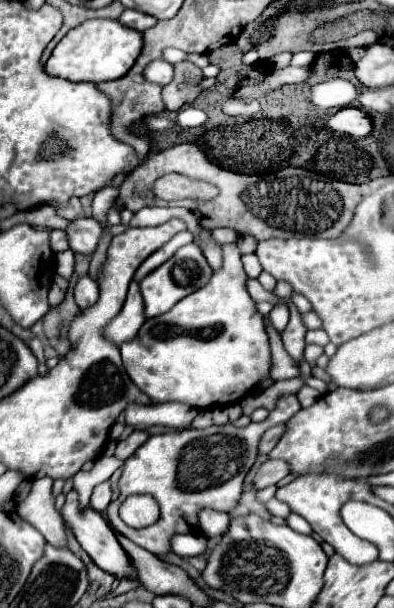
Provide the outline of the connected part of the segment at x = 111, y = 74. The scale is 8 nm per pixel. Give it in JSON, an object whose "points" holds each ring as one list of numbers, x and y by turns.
{"points":[[91,19,75,29,71,29,53,49,49,61,45,63,45,71,51,77,61,77,75,83,101,83,123,77,141,53,141,33,129,31,119,21,113,19]]}

